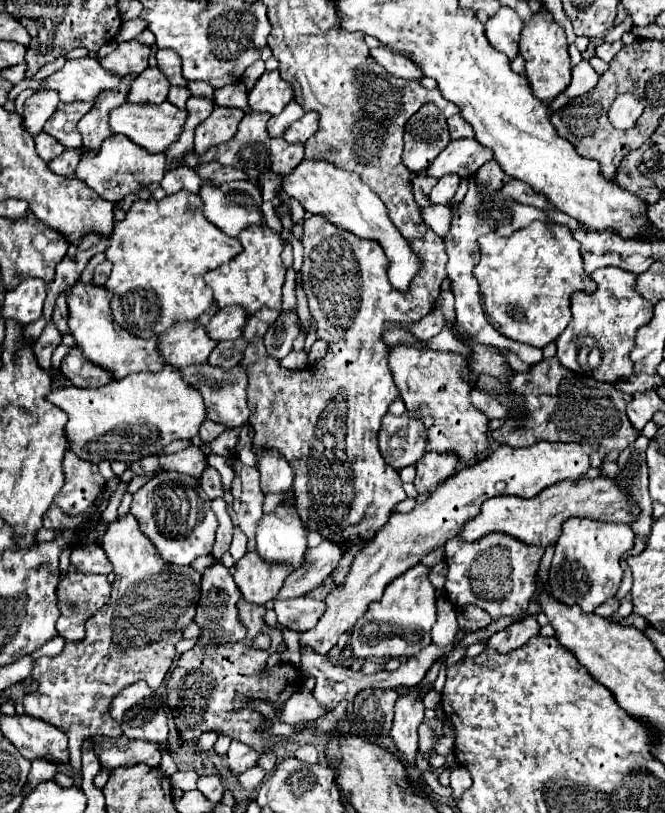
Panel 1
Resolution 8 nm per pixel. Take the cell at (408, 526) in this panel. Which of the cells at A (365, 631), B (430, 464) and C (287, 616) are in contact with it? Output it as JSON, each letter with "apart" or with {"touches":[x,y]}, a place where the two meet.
{"A":{"touches":[382,594]},"B":{"touches":[442,482]},"C":{"touches":[318,618]}}

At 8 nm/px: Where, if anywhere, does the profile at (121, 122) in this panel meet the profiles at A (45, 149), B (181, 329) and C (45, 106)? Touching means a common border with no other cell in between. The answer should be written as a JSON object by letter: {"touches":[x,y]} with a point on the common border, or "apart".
{"A":"apart","B":"apart","C":"apart"}

